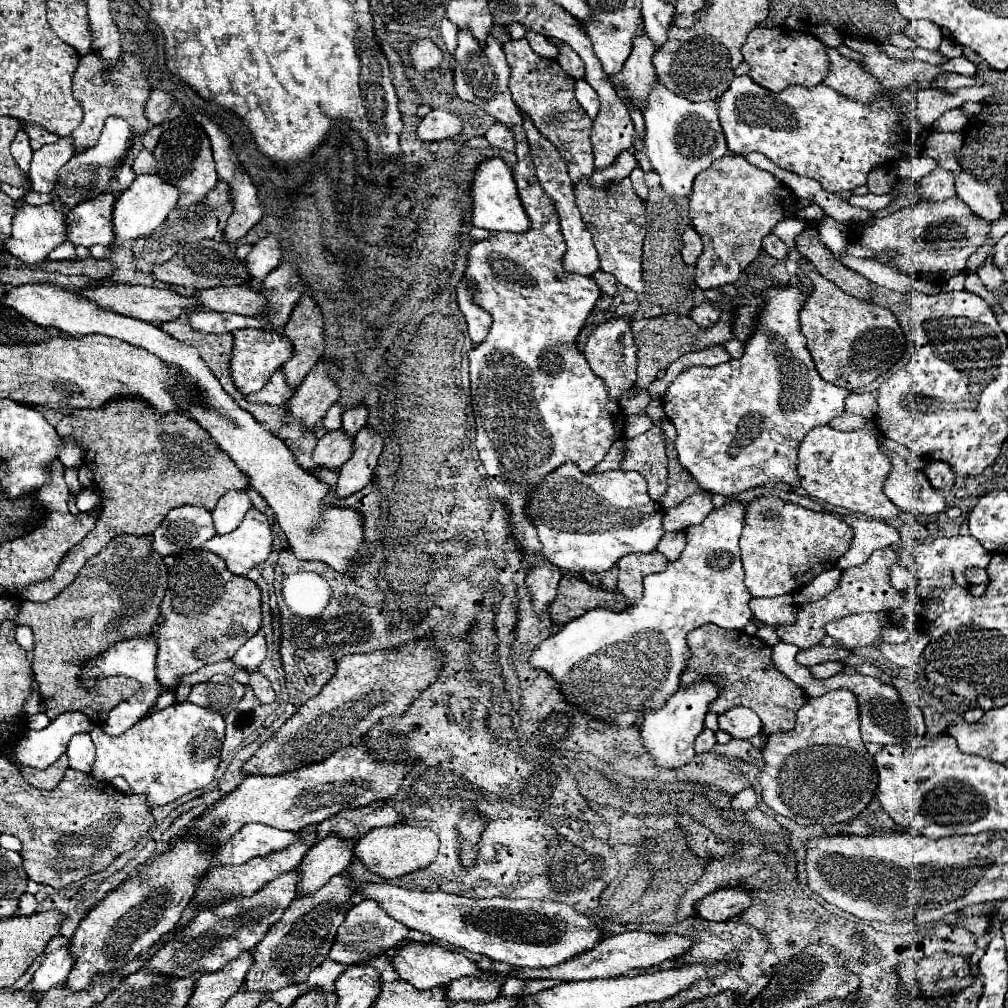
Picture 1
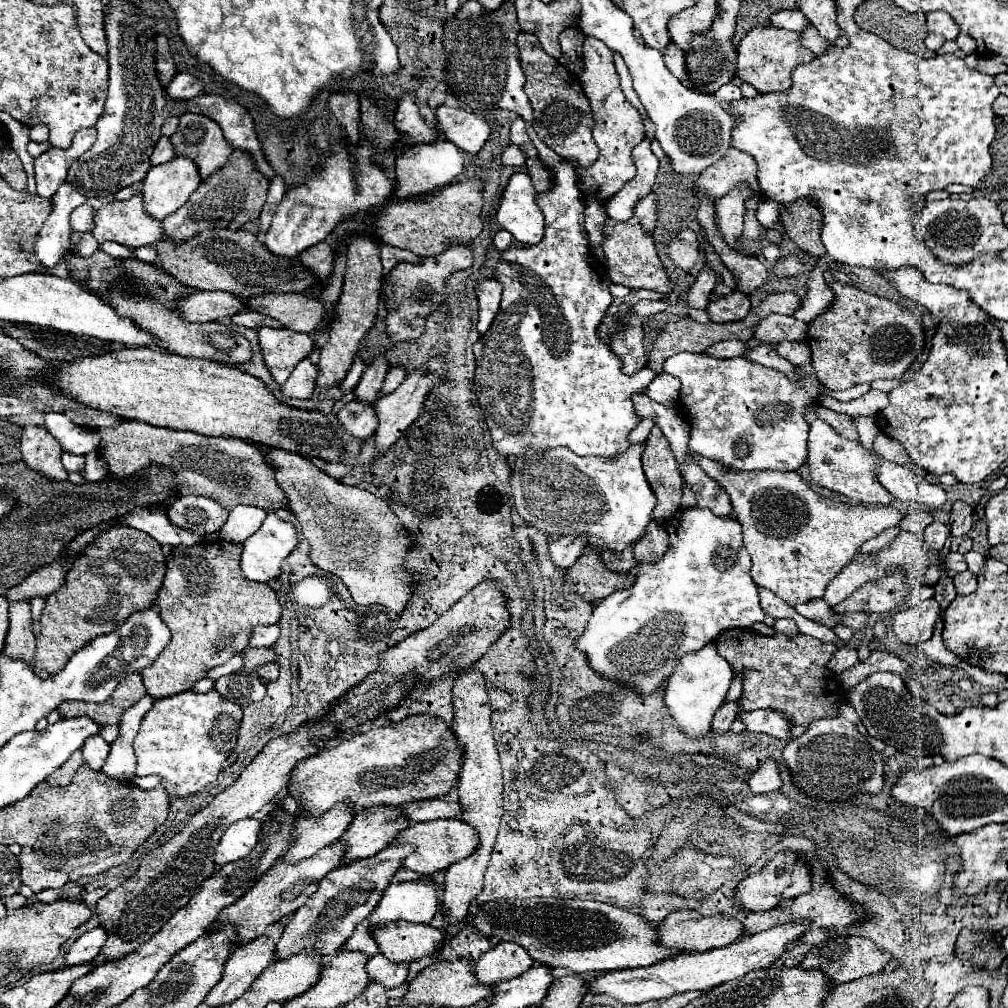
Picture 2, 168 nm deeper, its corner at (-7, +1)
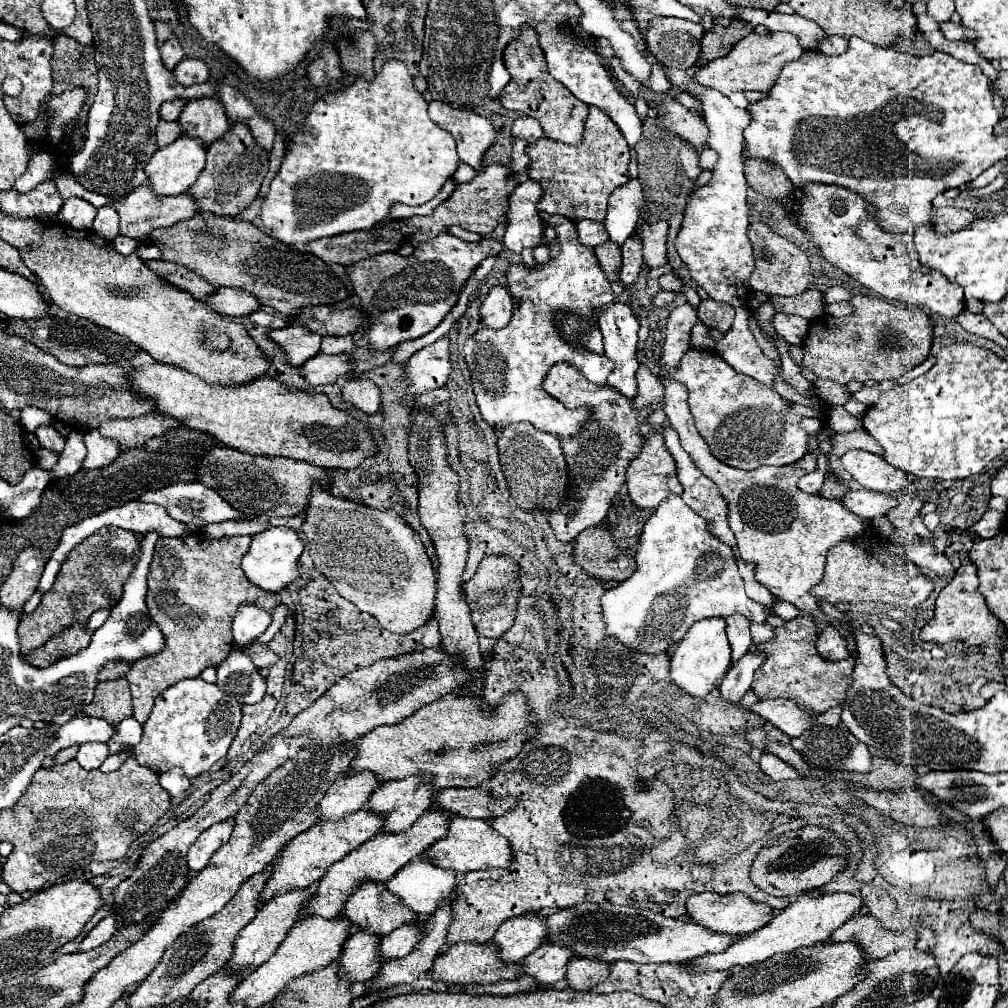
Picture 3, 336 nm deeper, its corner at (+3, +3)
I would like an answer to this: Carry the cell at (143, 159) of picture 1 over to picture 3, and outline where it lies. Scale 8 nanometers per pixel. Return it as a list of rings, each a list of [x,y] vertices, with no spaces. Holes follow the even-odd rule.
[[[162,121],[158,125],[158,131],[156,131],[156,141],[158,141],[158,147],[164,147],[168,143],[172,143],[174,139],[182,137],[184,129],[176,123],[176,121]]]

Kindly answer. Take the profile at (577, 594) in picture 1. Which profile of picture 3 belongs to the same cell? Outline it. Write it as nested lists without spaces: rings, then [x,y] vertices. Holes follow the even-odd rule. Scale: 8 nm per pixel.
[[[596,525],[588,527],[576,537],[574,561],[586,569],[590,575],[596,575],[604,581],[624,581],[636,571],[634,549],[622,551],[614,541],[610,527]]]

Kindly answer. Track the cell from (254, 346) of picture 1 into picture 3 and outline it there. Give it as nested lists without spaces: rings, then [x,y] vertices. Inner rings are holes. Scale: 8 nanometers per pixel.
[[[296,325],[296,327],[284,327],[284,329],[276,329],[270,331],[270,337],[284,349],[284,353],[288,355],[288,361],[296,367],[296,365],[304,365],[308,359],[316,357],[320,353],[320,341],[322,335]]]

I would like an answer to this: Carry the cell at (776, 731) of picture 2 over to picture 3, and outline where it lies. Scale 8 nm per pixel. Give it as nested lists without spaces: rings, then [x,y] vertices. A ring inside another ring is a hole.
[[[768,699],[758,701],[750,707],[760,717],[774,723],[780,731],[784,731],[790,737],[800,737],[804,731],[812,729],[816,725],[816,715],[810,715],[802,707],[798,707],[792,699]]]

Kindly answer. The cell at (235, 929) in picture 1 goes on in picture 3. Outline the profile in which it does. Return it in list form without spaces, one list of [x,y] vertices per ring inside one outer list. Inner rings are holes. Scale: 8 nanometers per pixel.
[[[366,807],[358,809],[352,815],[346,815],[340,821],[334,821],[334,819],[318,821],[308,831],[304,831],[296,839],[292,839],[292,843],[288,843],[280,851],[280,855],[274,861],[276,871],[272,873],[272,877],[268,879],[268,883],[266,883],[266,887],[264,887],[262,895],[260,895],[262,901],[268,901],[268,899],[272,899],[276,895],[282,895],[282,893],[288,893],[290,889],[312,887],[318,879],[322,879],[322,875],[328,871],[330,865],[340,861],[344,855],[352,853],[364,841],[378,835],[382,831],[382,827],[384,827],[384,819],[378,813],[368,811]]]

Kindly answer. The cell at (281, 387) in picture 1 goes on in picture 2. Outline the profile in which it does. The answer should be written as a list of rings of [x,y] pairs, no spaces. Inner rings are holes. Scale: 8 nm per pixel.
[[[306,357],[302,359],[288,381],[280,387],[286,399],[308,399],[314,393],[314,379],[316,379],[316,365]]]

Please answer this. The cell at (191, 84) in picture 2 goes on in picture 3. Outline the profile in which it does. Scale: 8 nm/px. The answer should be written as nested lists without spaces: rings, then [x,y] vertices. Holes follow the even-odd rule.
[[[182,59],[174,69],[176,81],[182,85],[194,85],[194,83],[206,83],[208,81],[208,67],[200,59]]]

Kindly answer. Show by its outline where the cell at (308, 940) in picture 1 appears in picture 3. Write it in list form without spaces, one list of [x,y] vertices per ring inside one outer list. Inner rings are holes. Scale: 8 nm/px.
[[[428,809],[410,829],[406,829],[402,833],[386,833],[386,831],[378,833],[376,837],[372,837],[370,841],[366,841],[356,851],[348,853],[342,861],[334,863],[328,869],[328,873],[320,879],[320,887],[312,895],[312,899],[306,907],[306,913],[314,913],[314,915],[318,913],[318,915],[324,915],[326,919],[338,917],[356,885],[360,885],[362,881],[368,881],[368,879],[388,881],[400,867],[404,867],[412,859],[420,857],[436,841],[444,839],[448,833],[448,827],[450,827],[450,811]]]

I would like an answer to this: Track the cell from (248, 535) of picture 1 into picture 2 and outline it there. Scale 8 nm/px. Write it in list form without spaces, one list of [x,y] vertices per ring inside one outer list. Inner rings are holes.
[[[270,511],[262,527],[242,545],[244,551],[240,559],[240,569],[244,577],[268,583],[272,577],[280,575],[280,565],[298,545],[298,537],[292,523],[278,519]]]

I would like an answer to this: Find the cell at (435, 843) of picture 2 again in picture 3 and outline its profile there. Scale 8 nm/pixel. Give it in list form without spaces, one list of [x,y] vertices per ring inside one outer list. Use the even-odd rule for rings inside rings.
[[[456,815],[456,819],[452,819],[452,831],[448,831],[448,835],[440,839],[440,843],[434,843],[434,847],[430,847],[424,853],[424,857],[442,869],[454,869],[458,873],[484,871],[484,869],[494,869],[494,867],[506,869],[510,867],[508,863],[512,861],[512,845],[504,835],[494,831],[490,823]]]

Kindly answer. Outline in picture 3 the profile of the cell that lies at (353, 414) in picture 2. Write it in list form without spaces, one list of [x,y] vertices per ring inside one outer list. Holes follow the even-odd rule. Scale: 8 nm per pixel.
[[[348,379],[342,387],[342,397],[366,413],[376,413],[380,409],[380,389],[368,379]]]

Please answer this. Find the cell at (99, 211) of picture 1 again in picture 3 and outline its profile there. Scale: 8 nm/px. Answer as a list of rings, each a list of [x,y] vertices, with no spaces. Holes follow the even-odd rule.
[[[140,185],[136,191],[126,195],[118,201],[118,215],[120,215],[120,233],[132,239],[146,239],[152,229],[156,227],[172,227],[184,219],[190,219],[200,213],[200,207],[192,195],[172,195],[172,197],[158,197],[152,191],[152,185]]]

